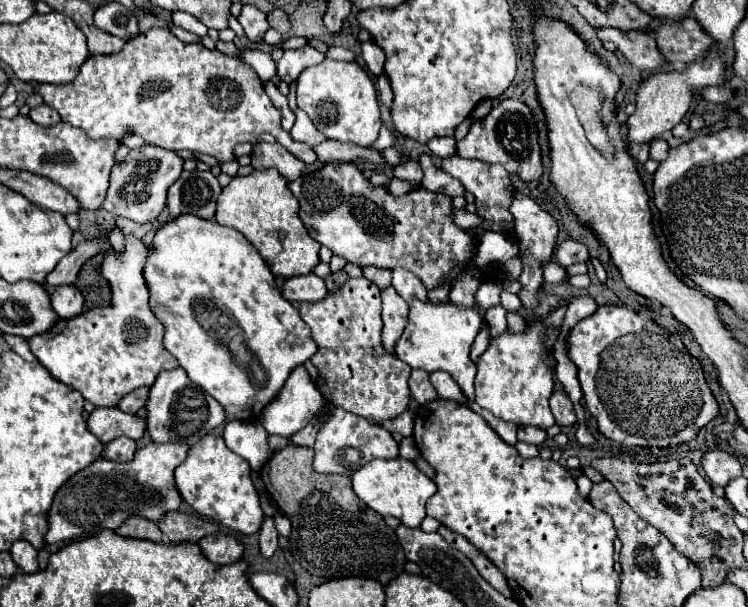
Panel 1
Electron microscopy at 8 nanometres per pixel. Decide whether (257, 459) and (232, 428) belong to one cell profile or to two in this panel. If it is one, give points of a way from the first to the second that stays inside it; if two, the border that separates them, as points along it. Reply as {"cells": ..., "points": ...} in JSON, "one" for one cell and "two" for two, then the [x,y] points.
{"cells":"one","points":[[247,438]]}

